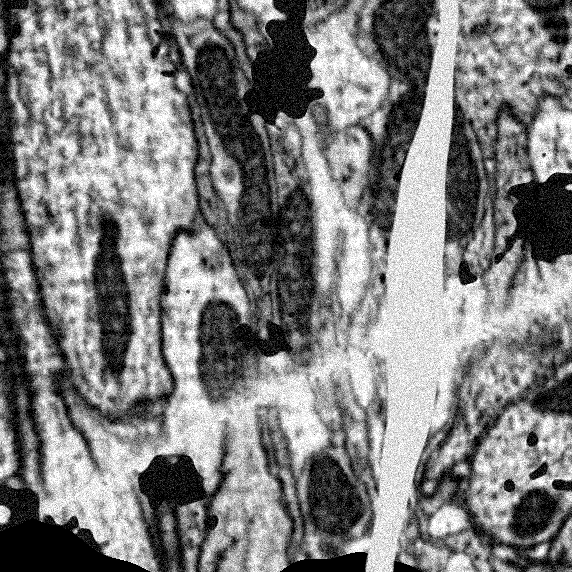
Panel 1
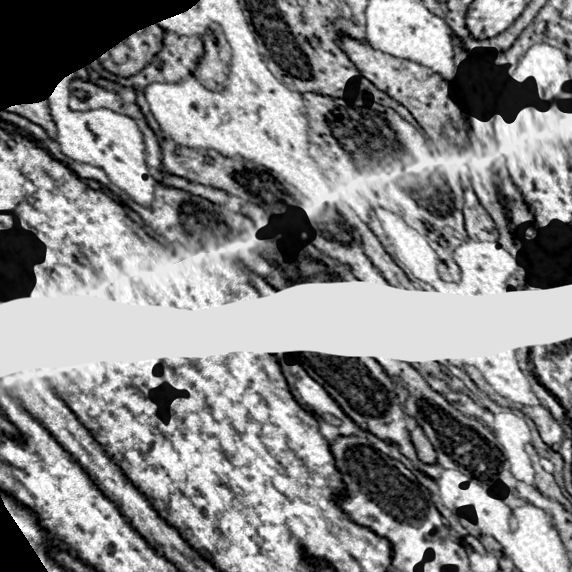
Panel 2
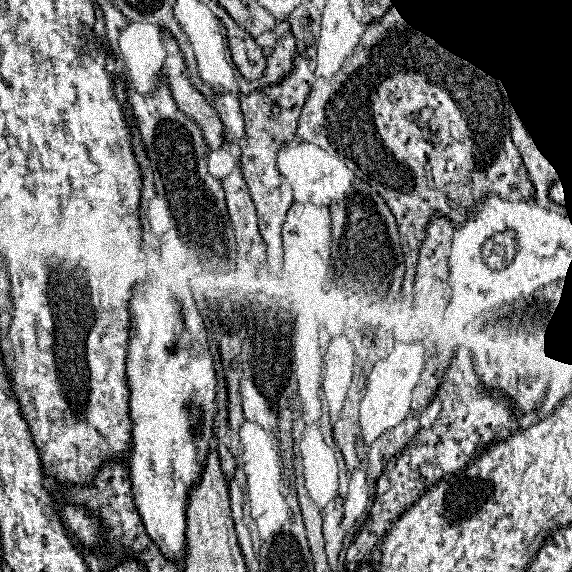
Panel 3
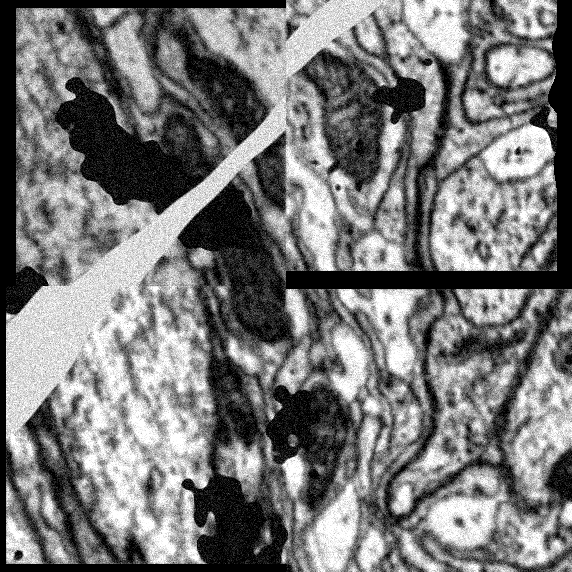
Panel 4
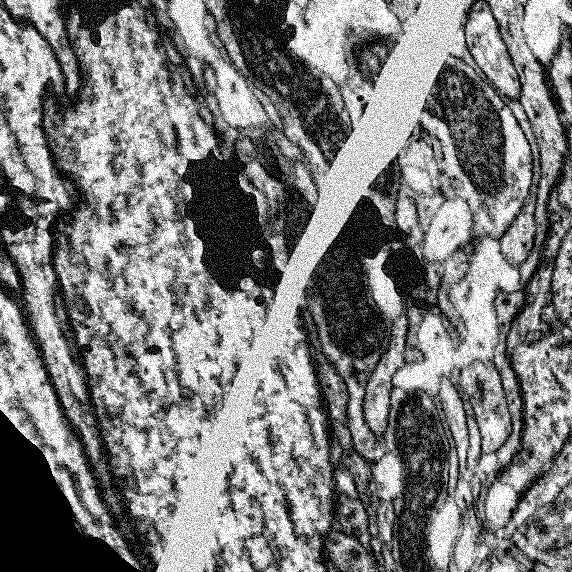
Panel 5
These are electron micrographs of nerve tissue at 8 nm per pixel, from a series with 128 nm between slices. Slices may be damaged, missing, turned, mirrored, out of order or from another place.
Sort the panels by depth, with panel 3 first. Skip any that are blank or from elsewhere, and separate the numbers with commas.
3, 1, 2, 4, 5

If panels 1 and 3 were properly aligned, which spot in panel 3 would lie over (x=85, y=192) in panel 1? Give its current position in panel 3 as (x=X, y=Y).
(x=52, y=279)

